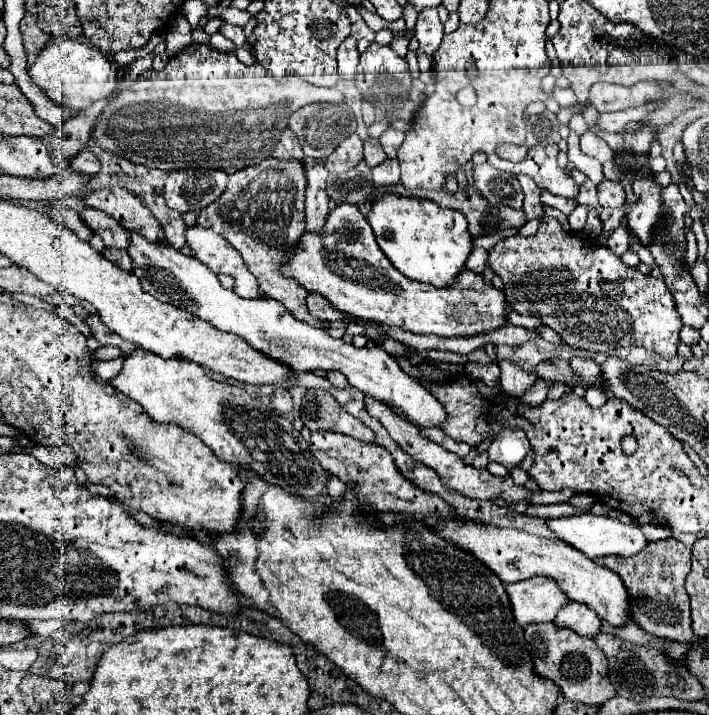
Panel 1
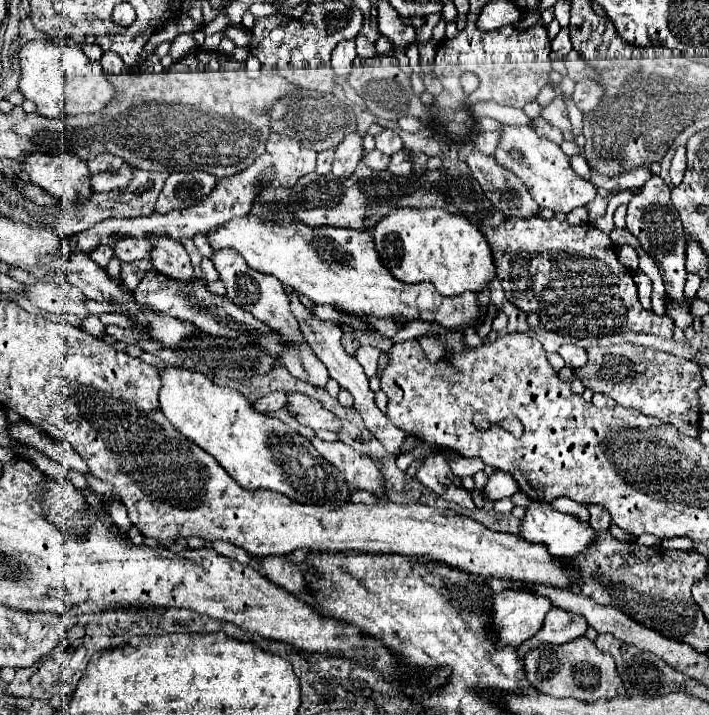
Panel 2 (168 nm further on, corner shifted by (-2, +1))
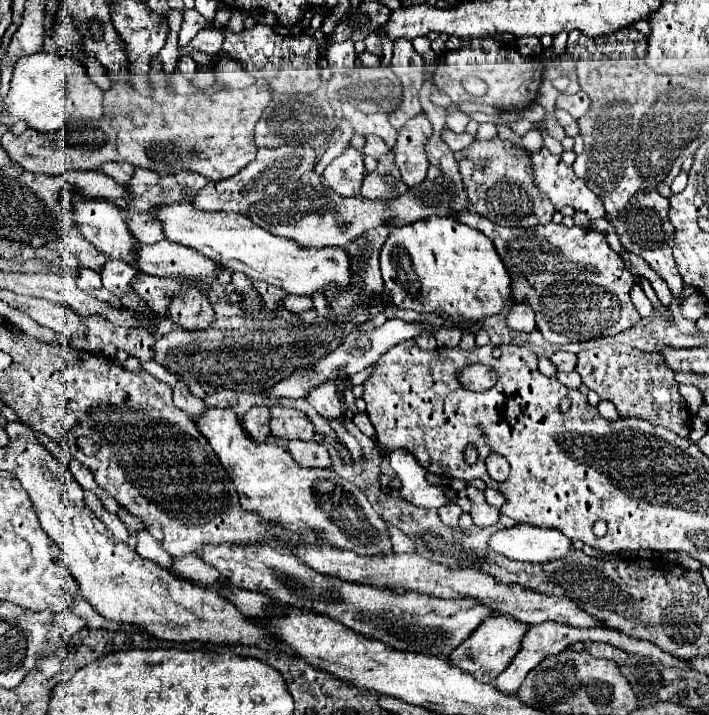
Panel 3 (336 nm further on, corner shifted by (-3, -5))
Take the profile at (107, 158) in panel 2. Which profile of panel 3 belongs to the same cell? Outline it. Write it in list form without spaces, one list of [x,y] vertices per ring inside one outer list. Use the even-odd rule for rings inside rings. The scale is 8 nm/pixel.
[[[104,162],[98,168],[98,172],[110,176],[118,184],[126,184],[126,180],[130,180],[130,176],[134,174],[134,166],[130,166],[126,162]]]

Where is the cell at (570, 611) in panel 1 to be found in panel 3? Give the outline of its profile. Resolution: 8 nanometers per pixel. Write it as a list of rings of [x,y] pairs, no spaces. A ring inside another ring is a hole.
[[[548,620],[548,622],[542,622],[542,624],[530,626],[530,630],[528,630],[528,634],[526,634],[526,640],[522,640],[522,650],[514,656],[514,660],[510,662],[510,666],[508,666],[504,672],[500,672],[500,674],[496,676],[496,686],[498,686],[498,690],[502,690],[502,692],[506,692],[506,694],[514,694],[514,692],[520,688],[522,680],[526,678],[526,674],[528,674],[536,664],[540,664],[546,656],[560,654],[560,652],[566,650],[570,644],[574,644],[574,642],[586,642],[586,640],[610,642],[610,644],[614,644],[614,646],[621,650],[648,656],[653,661],[660,662],[669,667],[682,670],[689,668],[689,665],[684,659],[674,657],[664,652],[651,642],[634,639],[617,630],[606,630],[606,628],[572,628],[572,626],[566,626],[566,624],[558,624],[558,622],[550,622],[550,620]]]

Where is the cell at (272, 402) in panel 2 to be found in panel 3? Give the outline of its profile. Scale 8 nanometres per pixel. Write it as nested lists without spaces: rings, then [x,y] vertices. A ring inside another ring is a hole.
[[[266,406],[250,408],[242,418],[242,426],[256,442],[264,442],[270,436],[270,408]]]

